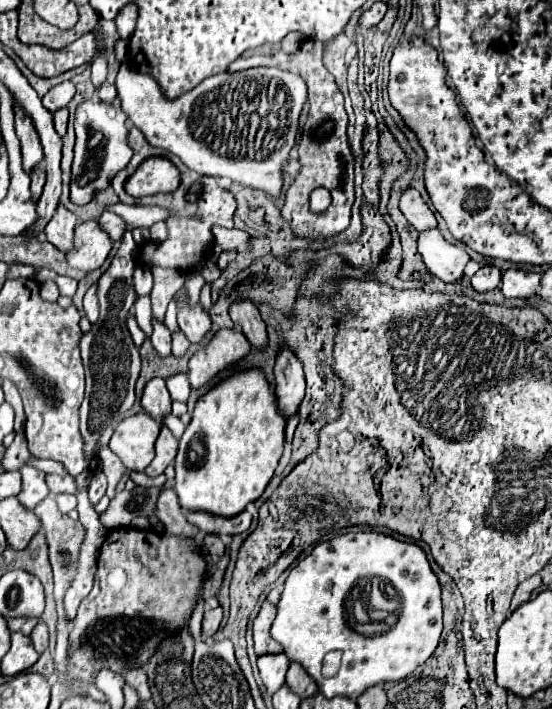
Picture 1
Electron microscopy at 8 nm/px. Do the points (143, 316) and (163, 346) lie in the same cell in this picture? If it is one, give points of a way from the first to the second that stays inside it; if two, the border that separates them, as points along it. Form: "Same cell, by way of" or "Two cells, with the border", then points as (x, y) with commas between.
Two cells, with the border (150, 338), (152, 335), (152, 316)

